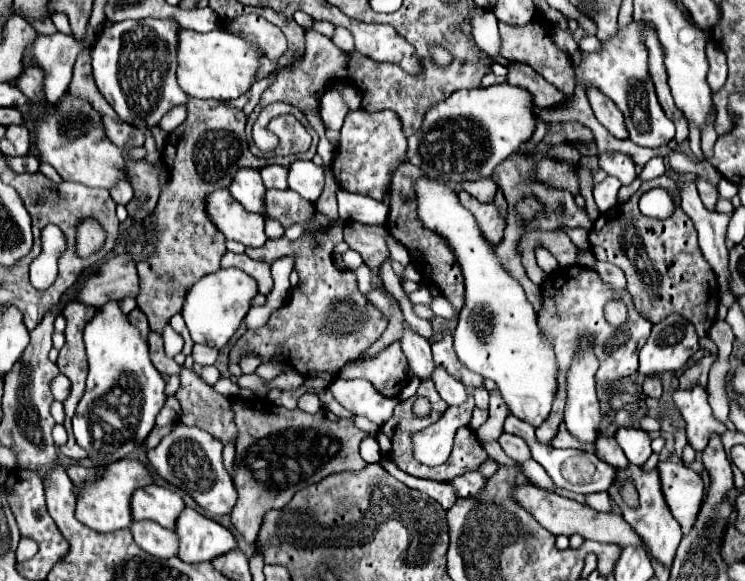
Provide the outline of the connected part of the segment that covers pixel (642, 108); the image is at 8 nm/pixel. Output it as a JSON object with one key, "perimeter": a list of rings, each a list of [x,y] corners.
{"perimeter":[[[631,22],[623,32],[617,32],[617,36],[609,42],[603,42],[603,50],[597,54],[583,52],[581,64],[575,68],[575,78],[585,80],[587,86],[597,86],[605,96],[609,96],[617,108],[625,116],[629,140],[637,146],[647,148],[659,148],[673,140],[675,126],[661,110],[655,88],[647,76],[647,50],[641,42],[641,26],[649,26],[647,22]]]}

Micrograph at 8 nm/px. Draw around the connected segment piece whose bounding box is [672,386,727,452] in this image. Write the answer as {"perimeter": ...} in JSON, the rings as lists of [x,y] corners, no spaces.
{"perimeter":[[[691,386],[685,390],[677,388],[672,399],[687,422],[687,440],[693,450],[703,452],[713,432],[721,435],[727,431],[723,424],[713,418],[711,406],[707,402],[707,390],[703,386]]]}

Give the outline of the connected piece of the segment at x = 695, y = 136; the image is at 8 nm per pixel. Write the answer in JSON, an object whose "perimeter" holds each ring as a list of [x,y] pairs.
{"perimeter":[[[689,126],[689,145],[690,148],[693,152],[693,154],[695,155],[695,157],[697,158],[697,160],[699,160],[699,162],[703,161],[703,155],[702,155],[702,151],[701,151],[701,134],[699,132],[699,130],[697,130],[697,128],[695,128],[695,126]]]}

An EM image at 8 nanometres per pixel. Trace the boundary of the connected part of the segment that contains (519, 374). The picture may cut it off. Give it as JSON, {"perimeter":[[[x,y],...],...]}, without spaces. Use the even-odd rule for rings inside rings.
{"perimeter":[[[419,178],[419,180],[413,182],[413,190],[415,190],[415,198],[417,198],[417,216],[419,216],[421,224],[427,230],[439,234],[445,240],[445,244],[455,254],[455,258],[461,266],[461,274],[465,278],[465,306],[459,314],[459,324],[457,324],[457,330],[455,330],[455,352],[457,352],[459,360],[469,370],[481,374],[483,378],[491,378],[497,384],[509,412],[513,416],[517,416],[519,420],[529,422],[531,426],[537,428],[539,424],[543,424],[543,420],[547,420],[547,416],[551,412],[551,404],[555,400],[557,360],[555,360],[555,352],[551,348],[549,338],[543,334],[543,330],[537,324],[535,308],[527,300],[525,290],[521,288],[521,284],[501,264],[501,260],[495,252],[497,246],[487,242],[483,232],[479,230],[479,224],[475,224],[475,216],[471,216],[471,212],[459,202],[459,196],[451,186],[447,186],[443,182],[437,182],[437,180],[431,180],[431,178]],[[471,312],[487,312],[487,314],[493,316],[489,336],[485,332],[477,334],[473,330],[471,320],[469,320]]]}

